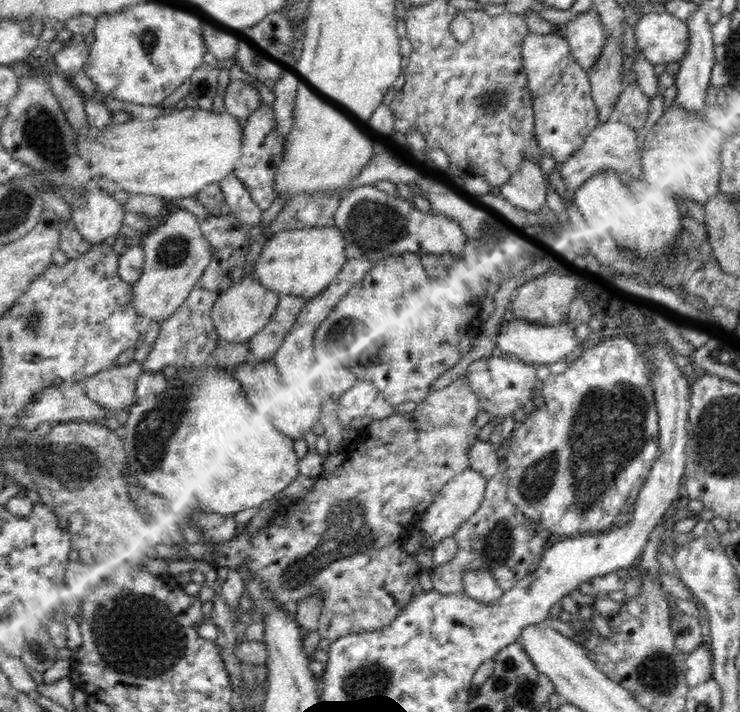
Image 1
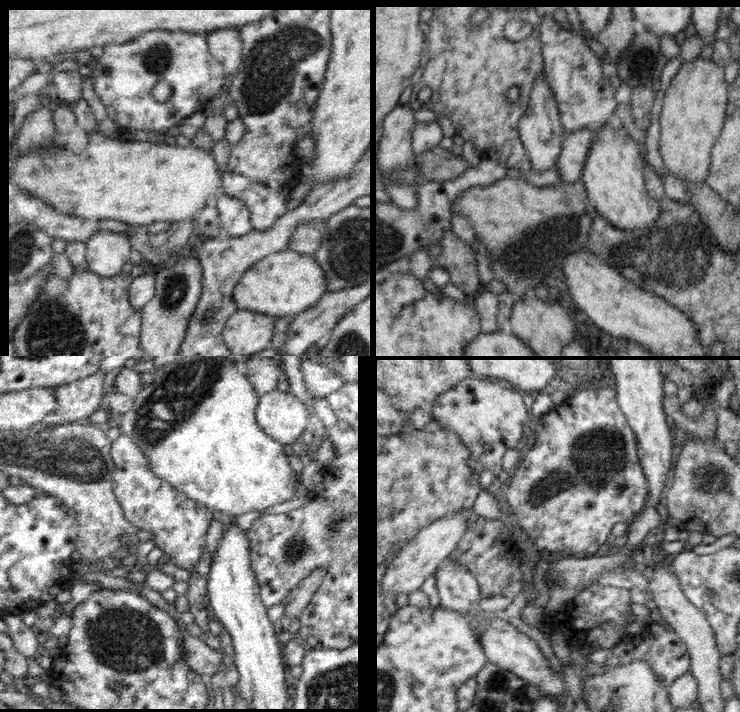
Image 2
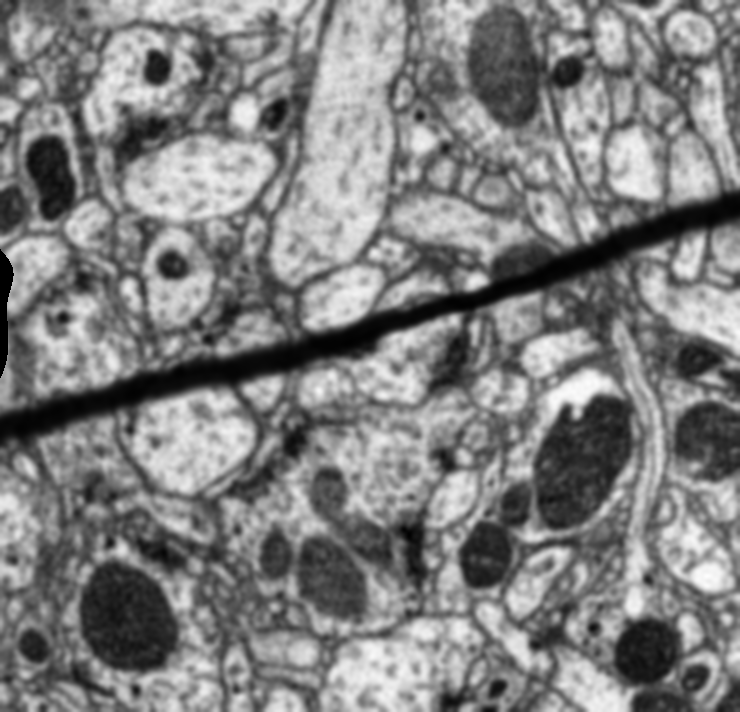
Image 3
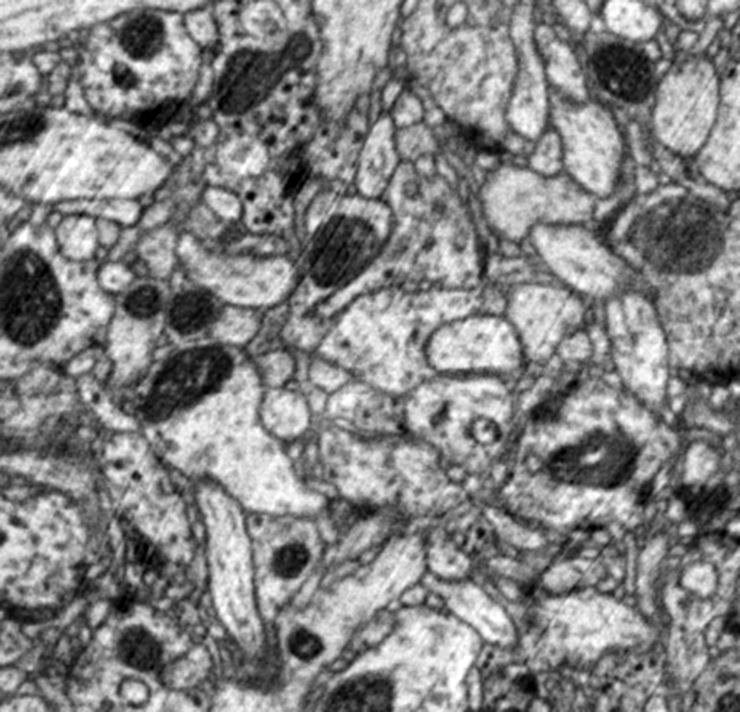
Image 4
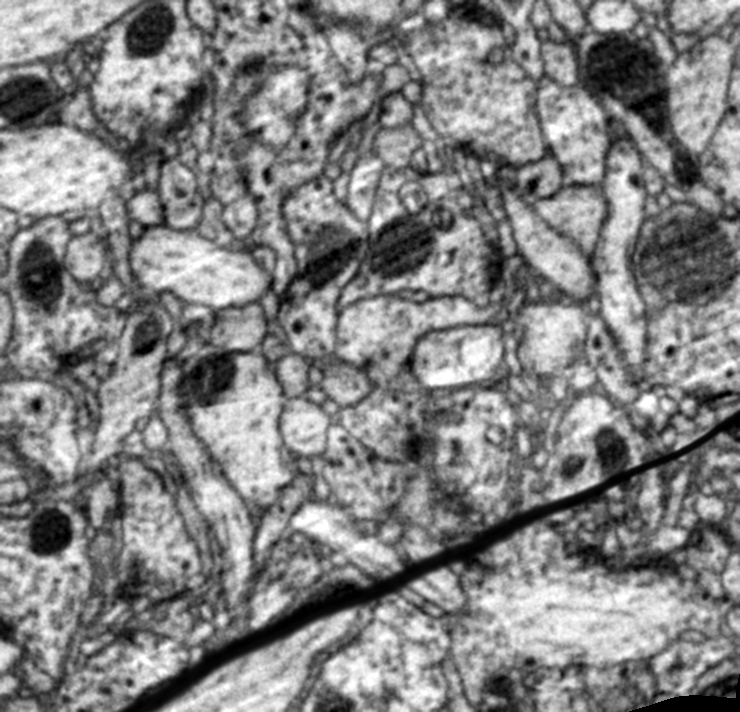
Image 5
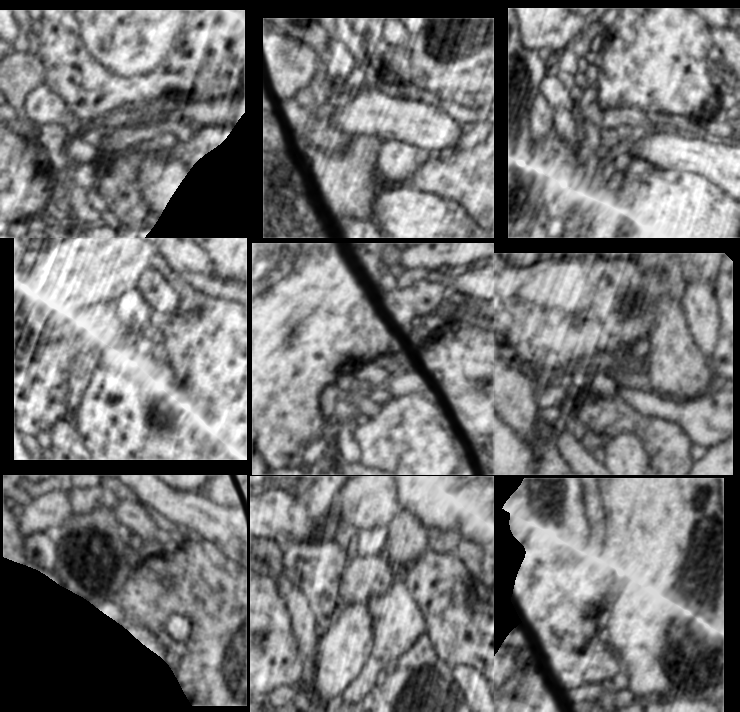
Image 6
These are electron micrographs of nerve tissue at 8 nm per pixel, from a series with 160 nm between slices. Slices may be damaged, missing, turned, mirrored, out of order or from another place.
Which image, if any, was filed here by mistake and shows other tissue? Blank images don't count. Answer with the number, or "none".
none

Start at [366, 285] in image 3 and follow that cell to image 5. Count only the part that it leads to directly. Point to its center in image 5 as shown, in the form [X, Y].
[198, 271]

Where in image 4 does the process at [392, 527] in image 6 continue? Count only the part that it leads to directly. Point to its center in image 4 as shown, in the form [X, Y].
[277, 365]

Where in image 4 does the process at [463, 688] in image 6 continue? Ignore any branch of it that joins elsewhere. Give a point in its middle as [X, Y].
[380, 159]

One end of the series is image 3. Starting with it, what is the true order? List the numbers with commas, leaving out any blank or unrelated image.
3, 1, 2, 4, 5, 6

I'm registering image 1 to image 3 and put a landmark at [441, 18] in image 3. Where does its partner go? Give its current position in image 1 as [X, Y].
[428, 34]

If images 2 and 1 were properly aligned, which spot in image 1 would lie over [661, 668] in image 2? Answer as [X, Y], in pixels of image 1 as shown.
[666, 663]

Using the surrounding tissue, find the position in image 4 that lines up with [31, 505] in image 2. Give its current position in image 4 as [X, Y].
[35, 505]

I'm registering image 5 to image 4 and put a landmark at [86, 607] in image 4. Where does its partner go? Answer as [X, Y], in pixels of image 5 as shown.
[81, 628]

